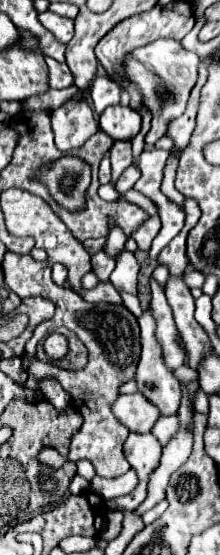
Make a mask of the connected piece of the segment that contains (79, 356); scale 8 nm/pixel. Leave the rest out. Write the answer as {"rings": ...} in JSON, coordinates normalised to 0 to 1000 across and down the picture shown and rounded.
{"rings":[[[268,589],[259,600],[295,604],[295,607],[305,607],[305,622],[314,622],[314,636],[305,636],[286,647],[268,647],[259,654],[268,654],[286,665],[305,665],[305,661],[314,661],[314,665],[368,665],[400,650],[400,636],[395,629],[386,629],[386,622],[350,611],[341,600],[323,600],[323,596],[295,593],[295,589]]]}

